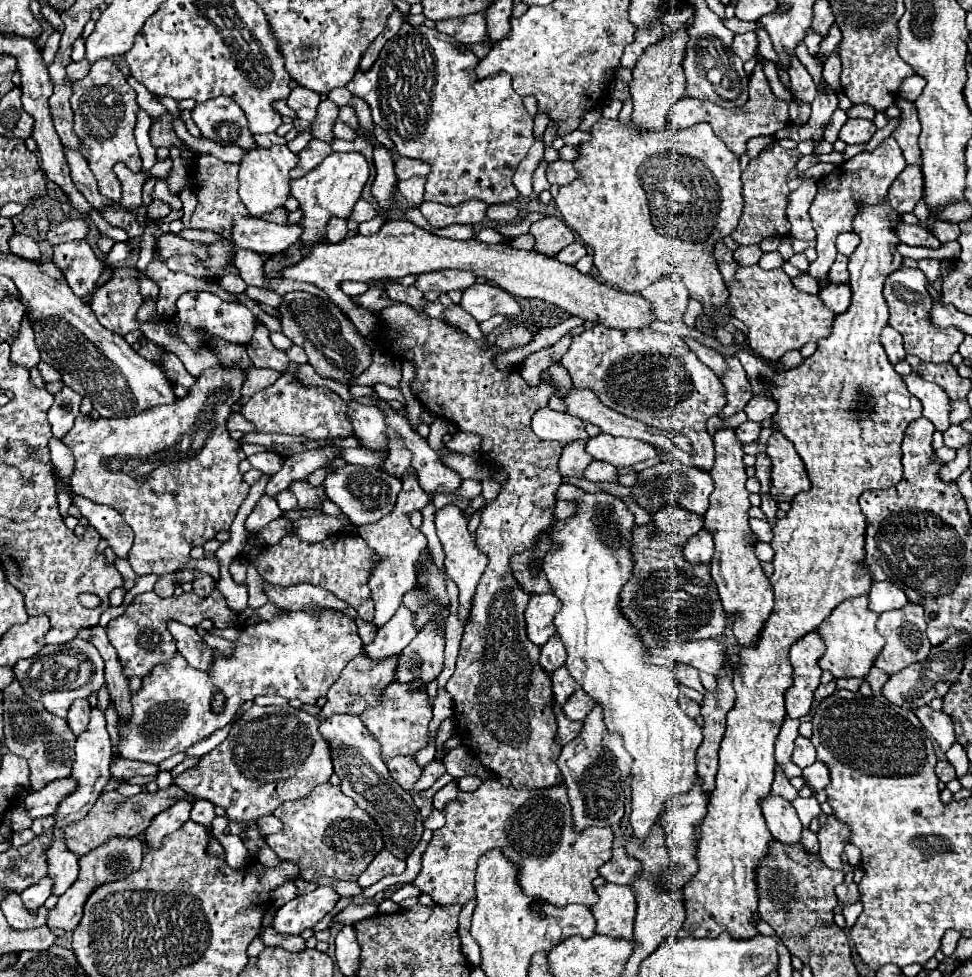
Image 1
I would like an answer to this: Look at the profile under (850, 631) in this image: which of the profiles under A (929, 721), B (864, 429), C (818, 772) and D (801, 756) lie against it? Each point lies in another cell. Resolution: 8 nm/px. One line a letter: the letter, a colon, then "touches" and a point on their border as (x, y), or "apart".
A: apart
B: touches (837, 605)
C: apart
D: apart

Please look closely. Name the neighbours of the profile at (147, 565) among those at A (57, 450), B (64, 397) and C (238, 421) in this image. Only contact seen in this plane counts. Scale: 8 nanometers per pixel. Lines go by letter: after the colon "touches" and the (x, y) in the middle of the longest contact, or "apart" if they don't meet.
A: touches (73, 460)
B: touches (71, 427)
C: touches (227, 421)

